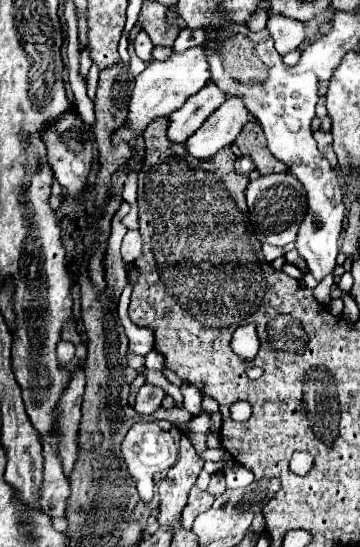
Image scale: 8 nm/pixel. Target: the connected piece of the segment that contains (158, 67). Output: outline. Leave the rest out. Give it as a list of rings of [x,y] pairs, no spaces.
[[[207,42],[201,46],[193,46],[183,54],[171,54],[167,60],[159,62],[153,60],[137,78],[135,78],[135,88],[133,88],[133,100],[129,102],[129,124],[121,128],[119,132],[113,134],[115,146],[119,142],[131,142],[137,134],[145,130],[145,126],[151,122],[151,118],[157,116],[169,116],[171,112],[179,110],[179,106],[185,104],[185,100],[193,94],[197,94],[207,82],[211,82],[211,72],[209,62],[205,60],[205,50]]]

